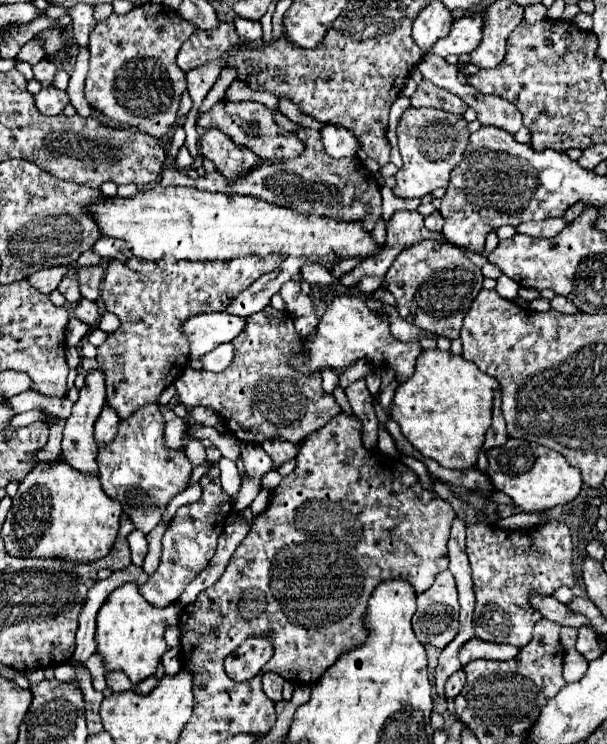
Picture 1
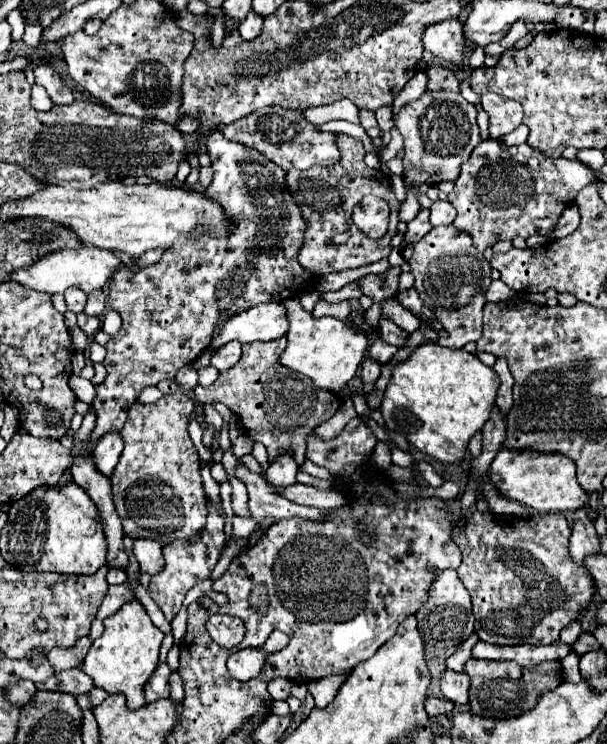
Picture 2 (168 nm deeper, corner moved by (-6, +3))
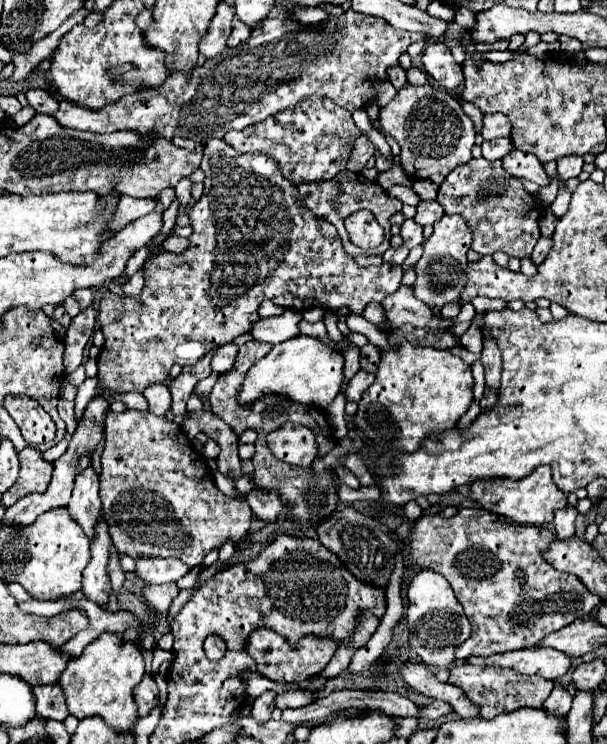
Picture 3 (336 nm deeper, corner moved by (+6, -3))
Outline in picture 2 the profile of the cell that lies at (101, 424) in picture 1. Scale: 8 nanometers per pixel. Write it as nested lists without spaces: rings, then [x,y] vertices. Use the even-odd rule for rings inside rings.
[[[108,431],[104,433],[96,447],[94,447],[94,461],[96,461],[96,467],[104,473],[104,475],[112,475],[112,469],[116,467],[118,463],[118,457],[124,449],[124,441],[120,437],[118,431]]]

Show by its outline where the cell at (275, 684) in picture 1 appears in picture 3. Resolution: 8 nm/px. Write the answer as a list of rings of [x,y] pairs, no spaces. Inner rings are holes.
[[[266,691],[266,693],[262,693],[262,695],[252,703],[250,715],[252,715],[260,725],[264,725],[264,723],[270,719],[272,711],[274,711],[272,695],[276,695],[276,693],[274,693],[274,691]]]

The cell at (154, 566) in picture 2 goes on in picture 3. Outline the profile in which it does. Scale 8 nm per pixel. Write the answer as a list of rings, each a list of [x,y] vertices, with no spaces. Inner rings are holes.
[[[138,559],[136,575],[146,583],[172,583],[190,571],[180,559]]]

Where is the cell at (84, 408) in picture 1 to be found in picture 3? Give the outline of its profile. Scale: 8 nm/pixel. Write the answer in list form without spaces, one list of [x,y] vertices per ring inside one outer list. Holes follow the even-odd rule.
[[[102,521],[96,525],[96,543],[90,545],[92,559],[90,559],[88,567],[84,569],[84,581],[82,581],[84,597],[102,609],[106,609],[110,593],[112,593],[110,579],[106,573],[110,543],[112,543],[112,539],[108,535],[108,525]]]

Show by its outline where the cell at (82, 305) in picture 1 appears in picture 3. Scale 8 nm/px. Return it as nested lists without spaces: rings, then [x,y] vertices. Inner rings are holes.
[[[92,288],[76,289],[74,297],[78,299],[78,303],[80,303],[80,309],[86,309],[88,305],[91,305],[93,303],[93,289]]]

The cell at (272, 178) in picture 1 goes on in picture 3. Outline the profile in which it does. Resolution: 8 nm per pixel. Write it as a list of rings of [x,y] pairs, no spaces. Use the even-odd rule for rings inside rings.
[[[340,171],[340,175],[336,177],[336,181],[324,181],[324,183],[310,183],[310,185],[298,185],[298,203],[306,209],[310,209],[314,215],[318,215],[320,219],[328,219],[332,225],[338,227],[338,233],[340,233],[340,239],[342,239],[342,245],[344,249],[350,253],[350,255],[360,255],[362,249],[356,247],[346,229],[344,229],[344,219],[350,215],[350,213],[356,213],[360,209],[368,209],[376,215],[376,221],[382,225],[384,229],[384,241],[380,247],[376,249],[370,249],[372,255],[382,255],[388,247],[390,247],[390,217],[398,211],[402,211],[402,201],[392,197],[388,191],[384,191],[378,183],[372,183],[368,181],[364,175],[358,175],[358,173],[352,173],[352,171]]]

